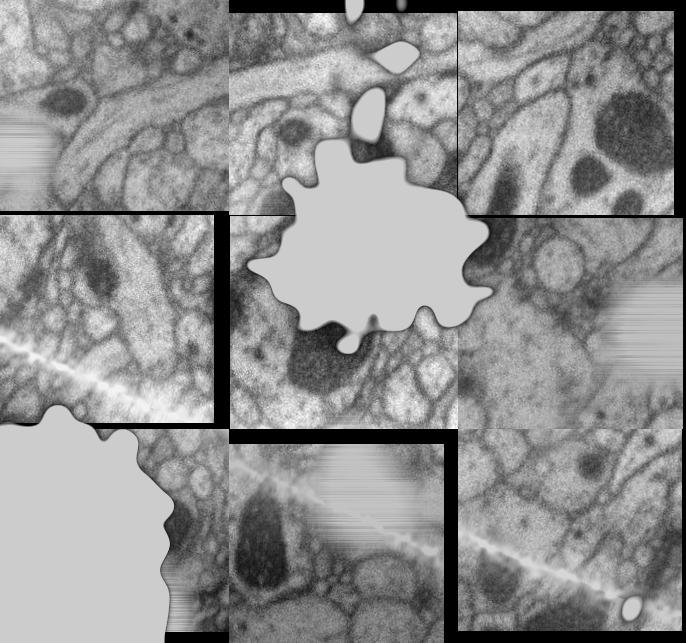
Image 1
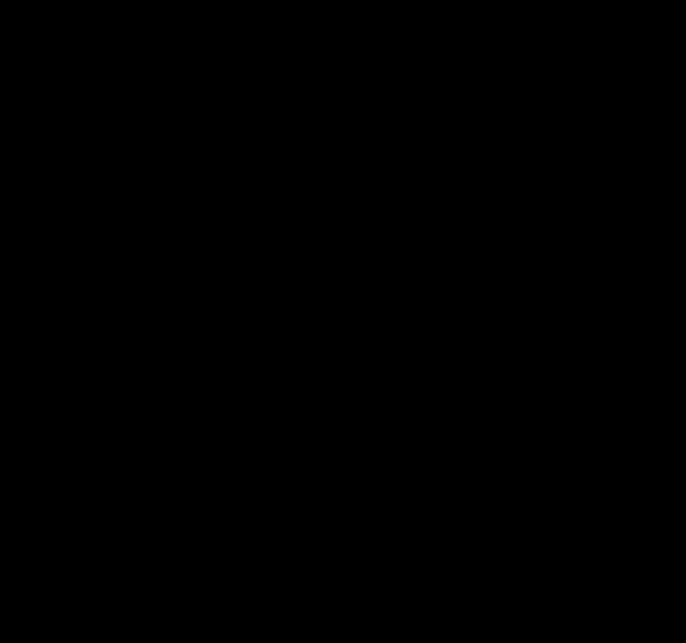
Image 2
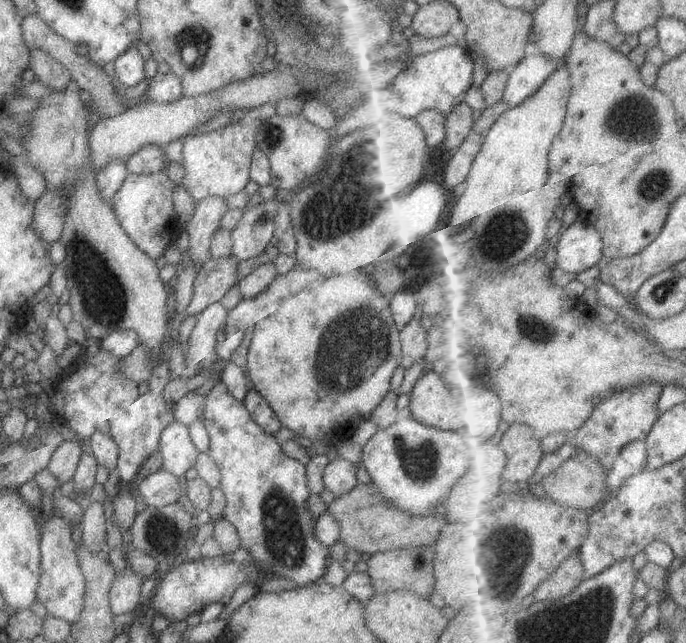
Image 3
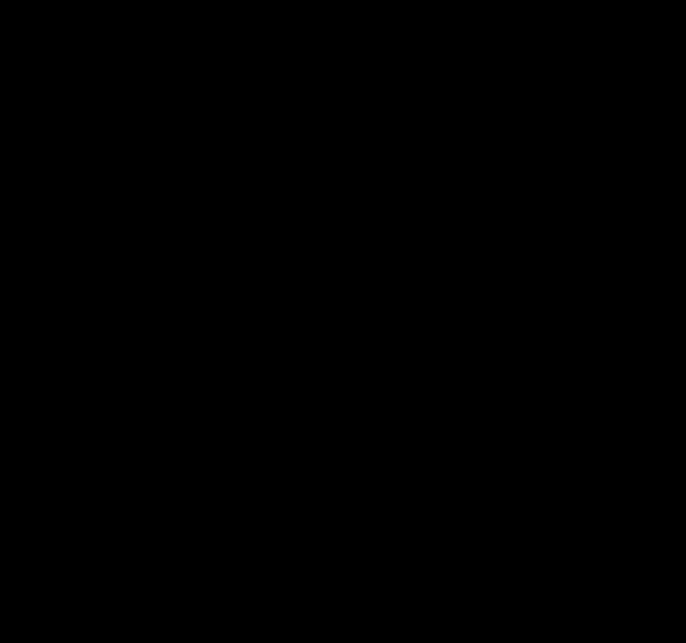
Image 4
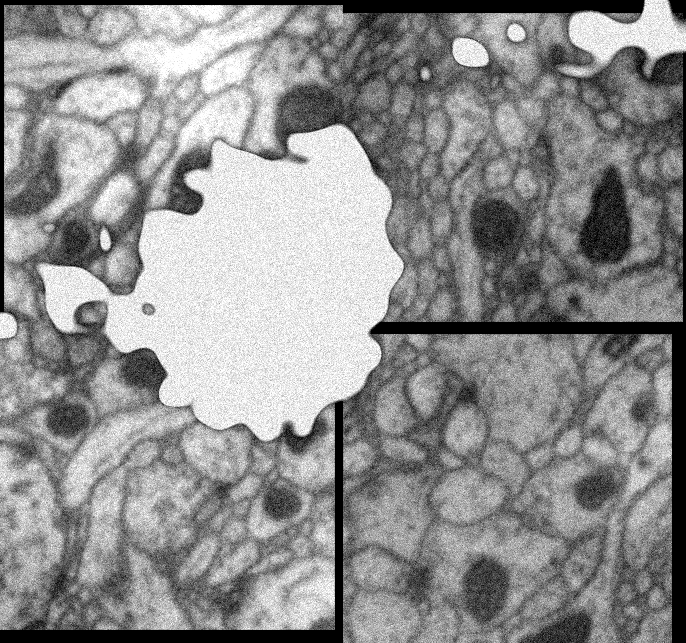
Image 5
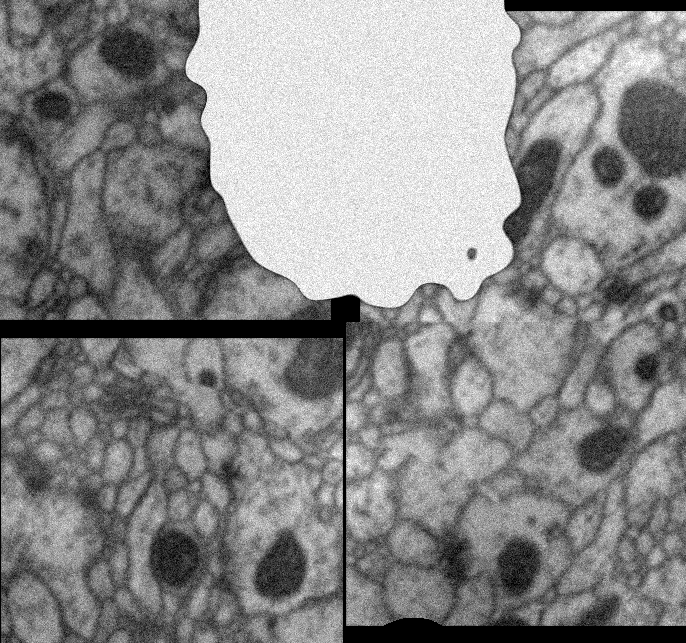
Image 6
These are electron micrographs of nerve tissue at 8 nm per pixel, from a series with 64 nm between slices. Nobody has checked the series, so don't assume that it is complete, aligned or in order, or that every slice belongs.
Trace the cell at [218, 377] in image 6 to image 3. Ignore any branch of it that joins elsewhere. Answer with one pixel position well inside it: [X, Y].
[202, 342]

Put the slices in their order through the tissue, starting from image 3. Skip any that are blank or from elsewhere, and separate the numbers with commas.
3, 1, 5, 6

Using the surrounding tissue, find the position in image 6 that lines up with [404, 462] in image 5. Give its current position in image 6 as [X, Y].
[405, 425]

